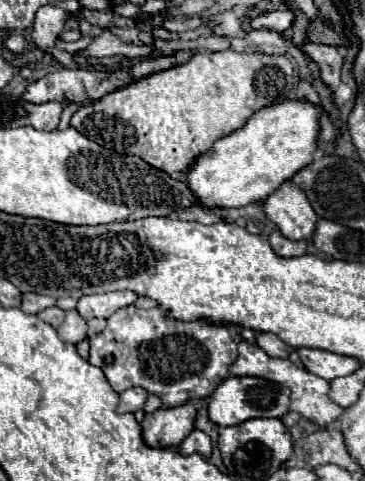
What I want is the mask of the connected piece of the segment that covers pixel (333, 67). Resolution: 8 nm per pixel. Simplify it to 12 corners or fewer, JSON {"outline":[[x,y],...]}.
{"outline":[[303,43],[321,71],[323,83],[335,93],[343,57],[335,47]]}

